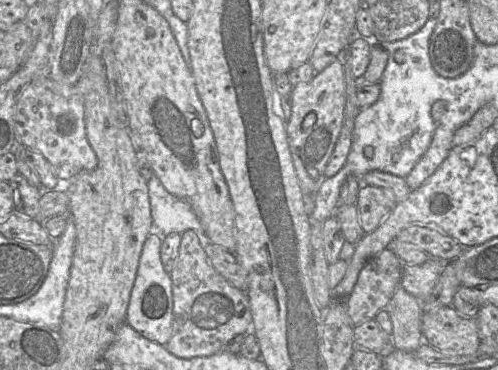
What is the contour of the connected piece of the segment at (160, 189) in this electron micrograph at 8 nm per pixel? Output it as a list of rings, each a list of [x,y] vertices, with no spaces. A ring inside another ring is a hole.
[[[155,174],[148,181],[148,190],[153,224],[162,236],[193,230],[204,241],[201,223],[191,206],[168,192]]]

